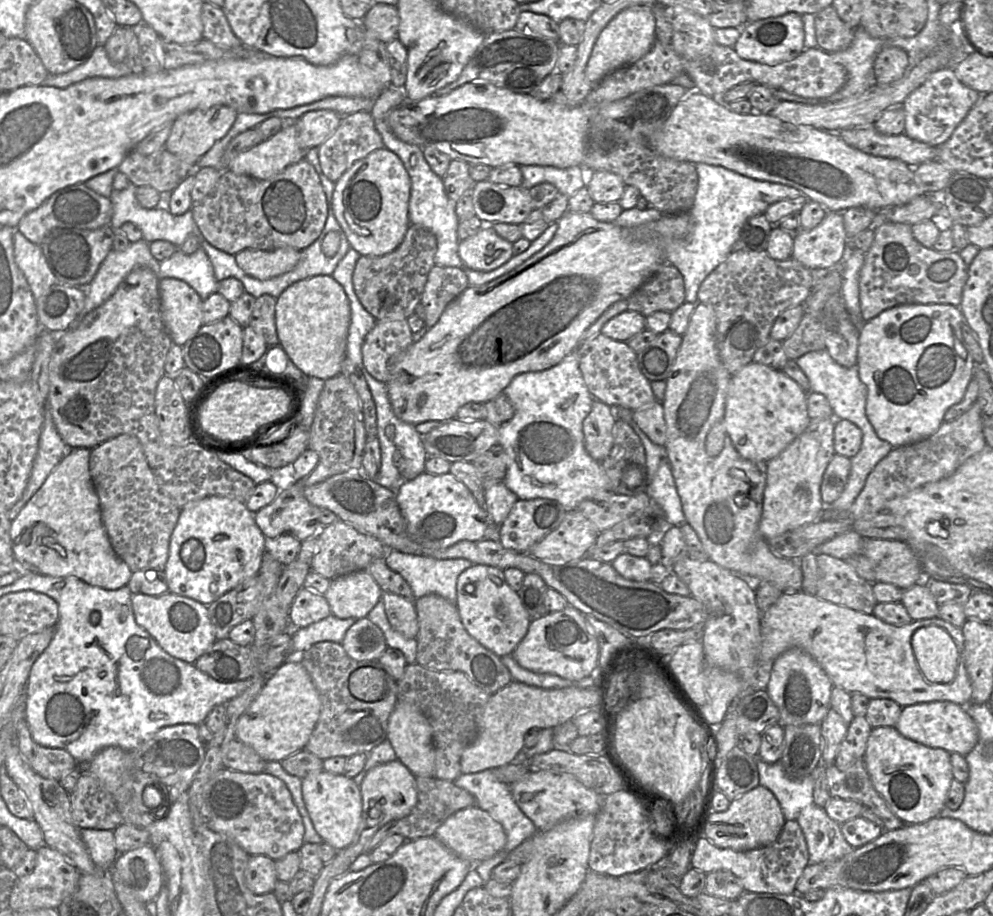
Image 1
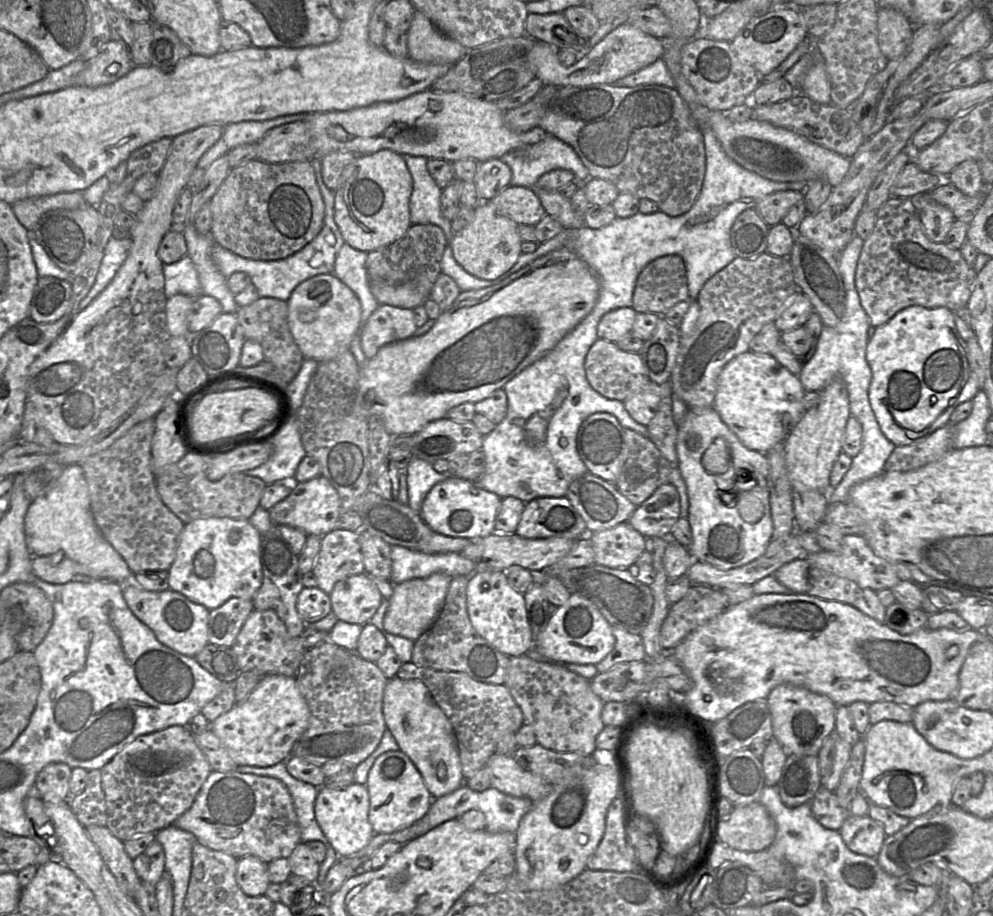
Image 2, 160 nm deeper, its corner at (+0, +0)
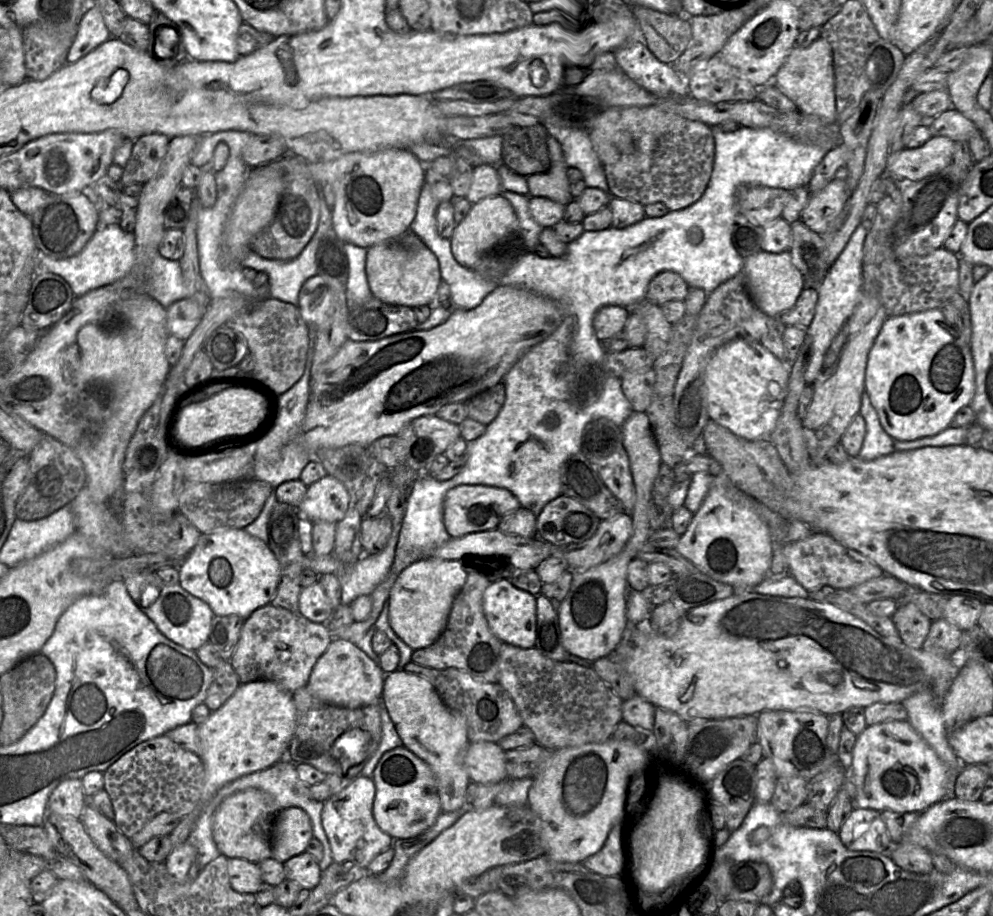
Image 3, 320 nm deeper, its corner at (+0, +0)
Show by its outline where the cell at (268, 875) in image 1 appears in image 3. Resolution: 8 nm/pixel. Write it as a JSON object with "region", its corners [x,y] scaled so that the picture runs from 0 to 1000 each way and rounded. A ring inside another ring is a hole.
{"region":[[[243,937],[229,938],[233,969],[244,976],[257,976],[264,965],[261,943]]]}

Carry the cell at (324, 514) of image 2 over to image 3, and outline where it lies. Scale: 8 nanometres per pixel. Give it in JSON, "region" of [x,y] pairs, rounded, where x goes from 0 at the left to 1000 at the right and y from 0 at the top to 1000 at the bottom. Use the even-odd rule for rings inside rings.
{"region":[[[328,519],[309,531],[309,536],[300,551],[303,562],[314,570],[340,571],[351,551],[351,538],[339,522]]]}

